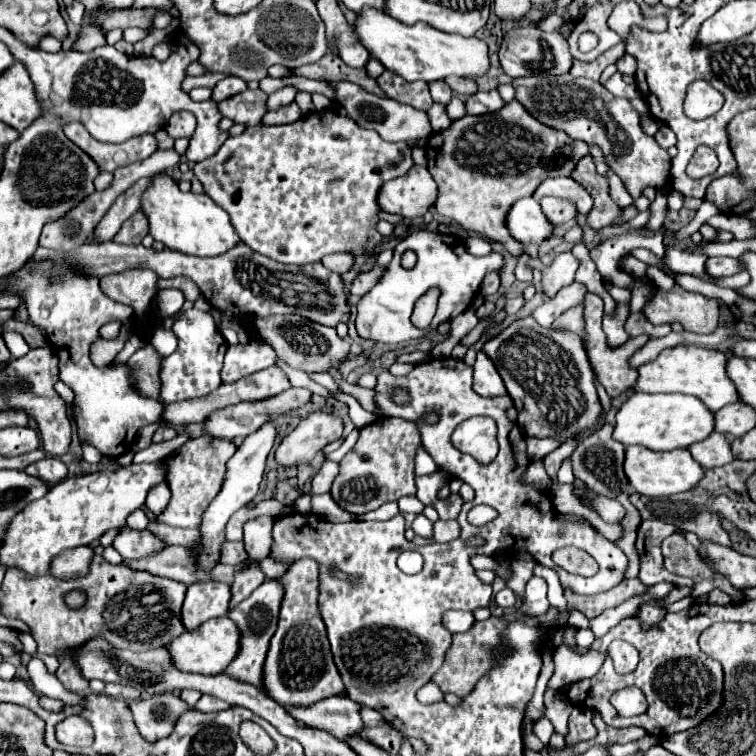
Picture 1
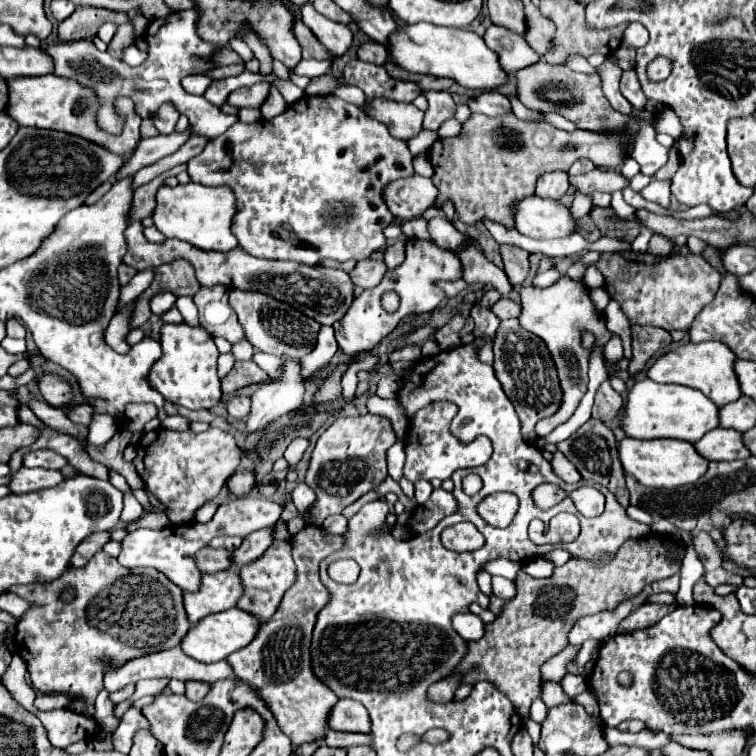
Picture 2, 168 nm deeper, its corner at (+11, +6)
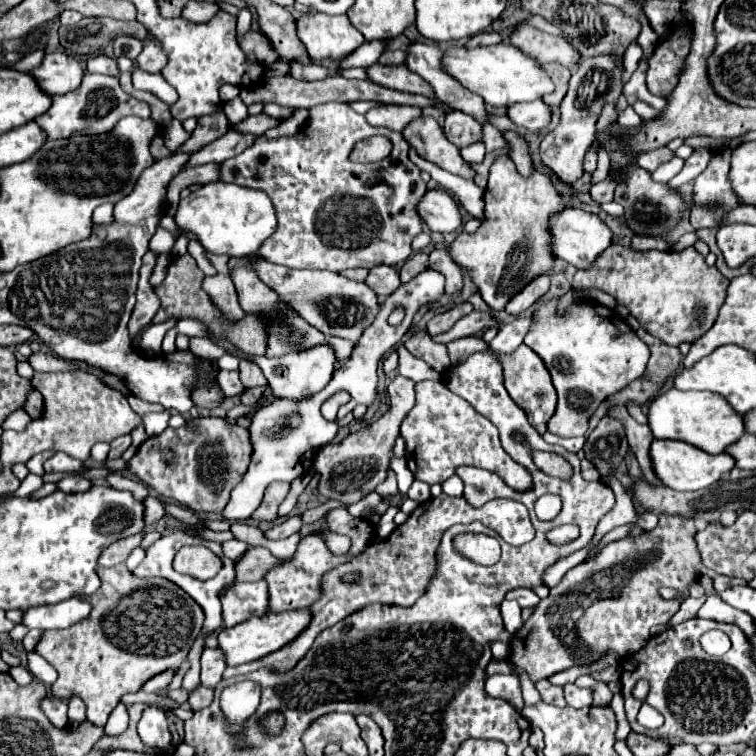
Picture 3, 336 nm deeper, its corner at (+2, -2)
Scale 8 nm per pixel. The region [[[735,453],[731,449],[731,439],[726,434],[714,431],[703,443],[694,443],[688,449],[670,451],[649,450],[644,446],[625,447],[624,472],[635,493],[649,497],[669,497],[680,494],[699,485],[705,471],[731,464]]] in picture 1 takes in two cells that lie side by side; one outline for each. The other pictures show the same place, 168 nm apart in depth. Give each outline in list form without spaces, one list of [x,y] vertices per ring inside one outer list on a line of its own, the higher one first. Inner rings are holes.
[[[717,431],[708,436],[703,443],[694,443],[687,450],[705,471],[735,461],[735,453],[731,449],[731,439],[726,434]]]
[[[639,445],[627,446],[623,467],[634,492],[649,497],[669,497],[692,490],[705,476],[705,469],[686,448],[656,451]]]

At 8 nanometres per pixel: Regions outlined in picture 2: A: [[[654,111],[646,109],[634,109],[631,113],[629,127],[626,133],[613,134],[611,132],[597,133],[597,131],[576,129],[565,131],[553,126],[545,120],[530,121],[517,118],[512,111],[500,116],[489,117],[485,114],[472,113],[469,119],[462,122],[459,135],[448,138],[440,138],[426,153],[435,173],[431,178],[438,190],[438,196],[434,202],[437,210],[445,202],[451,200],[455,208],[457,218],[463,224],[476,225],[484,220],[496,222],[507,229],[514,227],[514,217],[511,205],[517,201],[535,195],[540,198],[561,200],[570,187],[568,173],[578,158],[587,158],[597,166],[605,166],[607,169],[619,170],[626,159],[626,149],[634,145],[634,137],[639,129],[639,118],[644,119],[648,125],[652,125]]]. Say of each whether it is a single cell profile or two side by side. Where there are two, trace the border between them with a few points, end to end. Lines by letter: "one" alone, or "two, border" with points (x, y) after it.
A: two, border (567, 173), (563, 170), (548, 170), (535, 182), (534, 194)

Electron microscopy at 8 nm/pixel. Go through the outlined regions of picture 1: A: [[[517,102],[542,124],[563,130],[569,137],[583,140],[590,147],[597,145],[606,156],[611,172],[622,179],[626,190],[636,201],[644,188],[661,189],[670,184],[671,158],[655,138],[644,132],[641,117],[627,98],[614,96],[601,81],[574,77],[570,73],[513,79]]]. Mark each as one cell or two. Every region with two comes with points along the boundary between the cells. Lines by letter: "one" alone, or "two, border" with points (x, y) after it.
A: one

